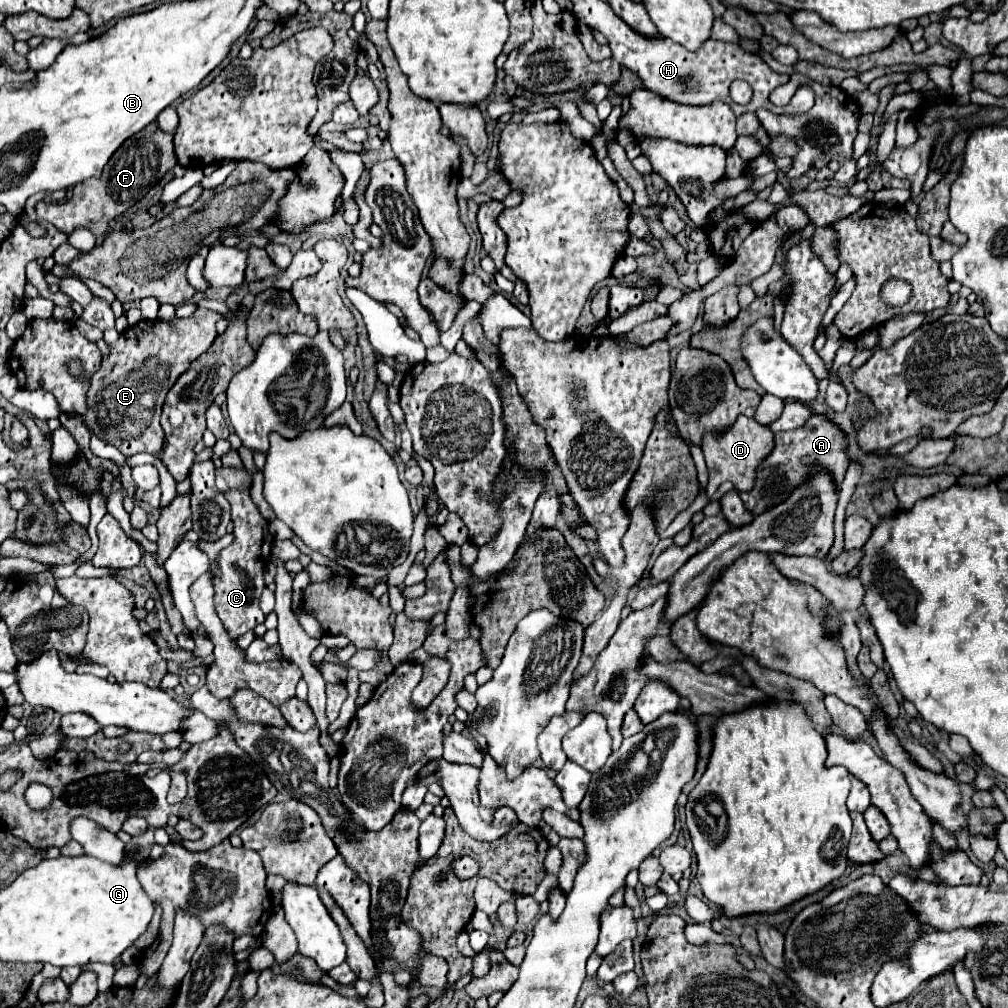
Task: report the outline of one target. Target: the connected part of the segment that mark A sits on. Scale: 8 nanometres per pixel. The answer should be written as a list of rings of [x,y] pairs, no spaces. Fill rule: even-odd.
[[[815,415],[807,421],[805,427],[783,431],[783,433],[775,435],[775,449],[759,465],[753,491],[739,493],[739,497],[745,501],[745,507],[753,515],[759,515],[759,513],[771,509],[773,505],[779,505],[781,501],[785,501],[785,497],[789,497],[793,493],[793,489],[805,481],[805,477],[809,477],[811,473],[815,473],[821,467],[833,471],[835,485],[839,487],[845,477],[845,471],[849,467],[849,459],[845,455],[843,431],[835,423],[827,421],[823,415]]]

